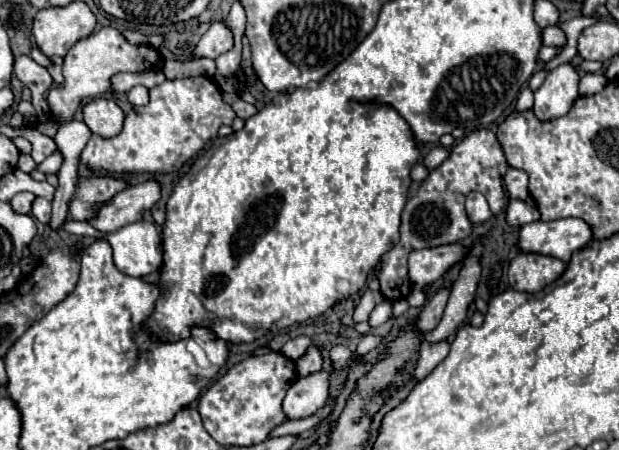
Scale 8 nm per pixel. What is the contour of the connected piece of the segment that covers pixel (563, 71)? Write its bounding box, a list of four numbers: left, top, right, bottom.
[533,63,579,121]

